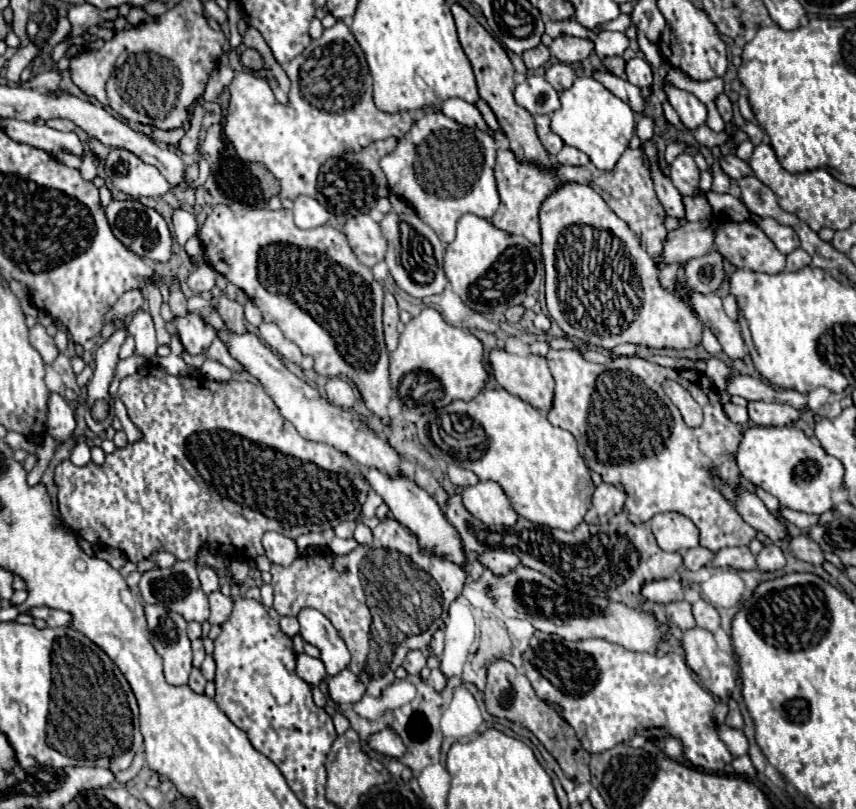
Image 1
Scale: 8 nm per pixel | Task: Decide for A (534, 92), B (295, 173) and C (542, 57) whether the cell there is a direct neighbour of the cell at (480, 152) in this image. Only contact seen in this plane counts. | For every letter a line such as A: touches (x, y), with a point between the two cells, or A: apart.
A: apart
B: touches (407, 131)
C: apart

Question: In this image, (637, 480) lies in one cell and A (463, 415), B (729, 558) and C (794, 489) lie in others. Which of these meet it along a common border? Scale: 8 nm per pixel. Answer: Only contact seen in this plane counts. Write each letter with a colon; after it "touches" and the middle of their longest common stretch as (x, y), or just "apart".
A: touches (573, 438)
B: touches (731, 546)
C: touches (734, 459)

